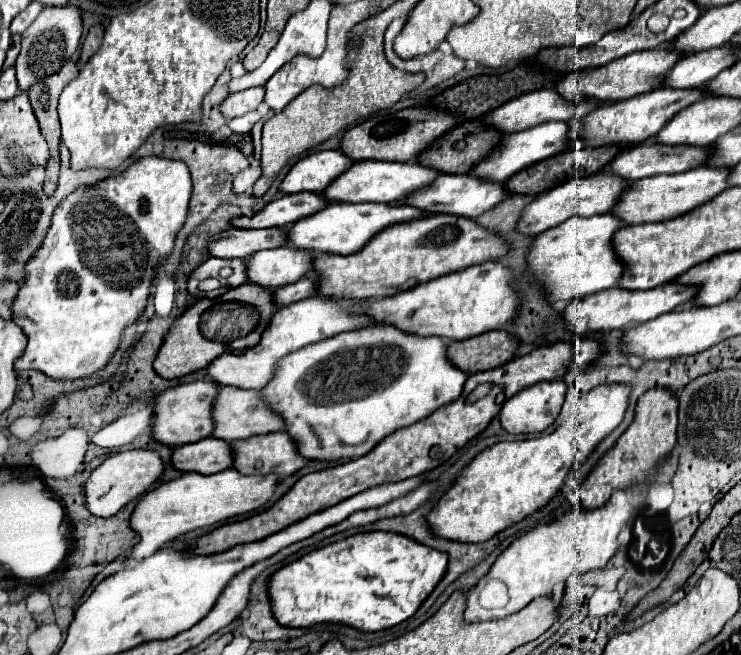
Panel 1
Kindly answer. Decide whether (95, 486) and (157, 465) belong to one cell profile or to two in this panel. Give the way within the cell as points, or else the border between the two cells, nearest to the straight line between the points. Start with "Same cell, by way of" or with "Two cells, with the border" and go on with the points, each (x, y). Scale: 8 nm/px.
Same cell, by way of (101, 483), (134, 480)

